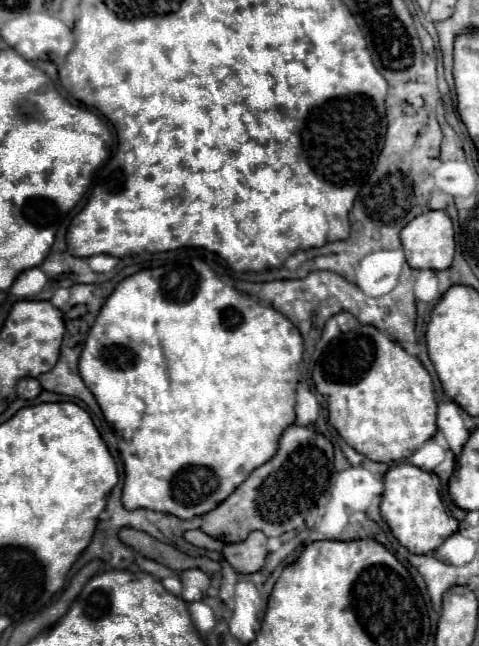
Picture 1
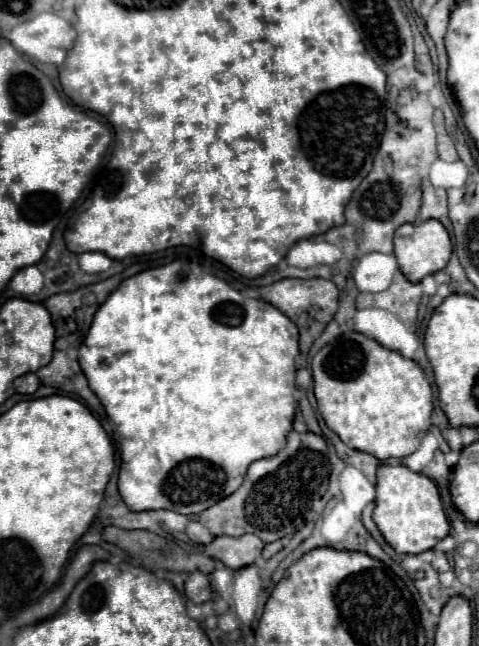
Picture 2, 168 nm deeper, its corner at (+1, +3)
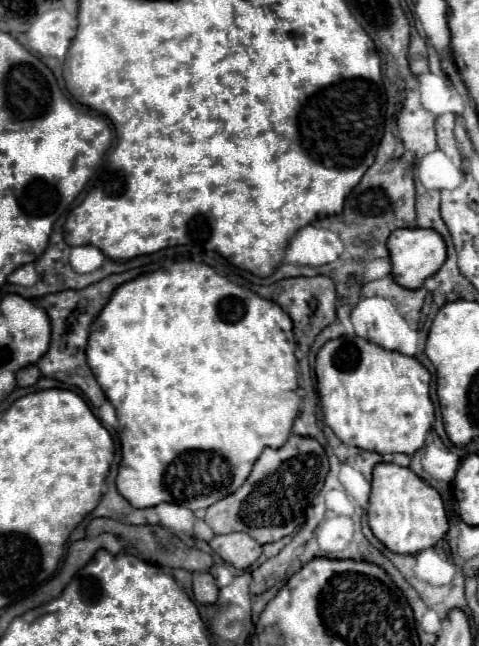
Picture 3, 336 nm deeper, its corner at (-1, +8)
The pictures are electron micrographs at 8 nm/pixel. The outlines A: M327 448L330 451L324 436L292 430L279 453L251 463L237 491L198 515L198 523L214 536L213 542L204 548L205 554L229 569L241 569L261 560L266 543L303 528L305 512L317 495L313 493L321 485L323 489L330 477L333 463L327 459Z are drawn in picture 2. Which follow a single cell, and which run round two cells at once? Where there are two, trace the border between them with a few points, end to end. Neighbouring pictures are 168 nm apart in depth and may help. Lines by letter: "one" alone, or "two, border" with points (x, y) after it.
A: two, border (214, 537), (217, 535), (239, 536), (243, 533), (251, 532), (258, 536), (265, 544)

